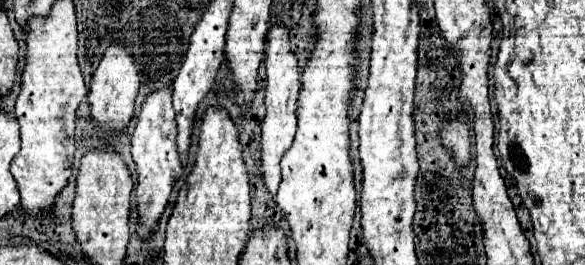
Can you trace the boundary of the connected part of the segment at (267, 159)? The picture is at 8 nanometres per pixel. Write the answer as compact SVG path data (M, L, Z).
M274 22L268 40L266 40L266 72L268 72L268 86L266 86L266 118L262 122L262 178L272 196L280 186L280 160L284 152L292 146L296 134L296 100L300 92L300 72L296 64L296 56L290 52L290 38L288 30Z

